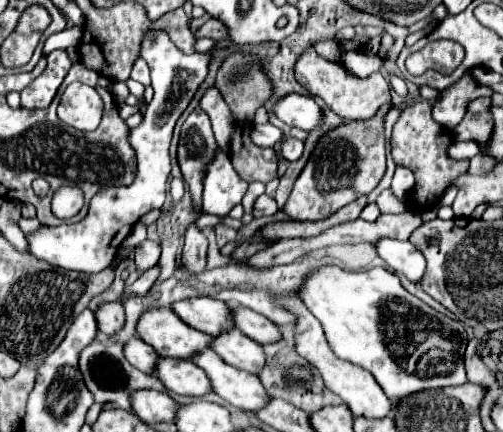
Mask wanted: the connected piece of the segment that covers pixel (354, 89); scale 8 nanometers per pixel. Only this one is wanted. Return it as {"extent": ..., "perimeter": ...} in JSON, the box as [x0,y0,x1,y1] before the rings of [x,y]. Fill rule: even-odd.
{"extent":[295,47,391,121],"perimeter":[[[307,47],[303,51],[303,55],[297,59],[295,63],[295,79],[311,93],[311,95],[319,95],[327,107],[337,113],[339,117],[353,121],[353,119],[369,119],[371,115],[375,115],[375,111],[379,111],[381,105],[391,103],[391,95],[389,95],[389,81],[381,75],[381,73],[373,73],[365,79],[351,75],[341,61],[329,61],[323,59],[313,47]]]}

